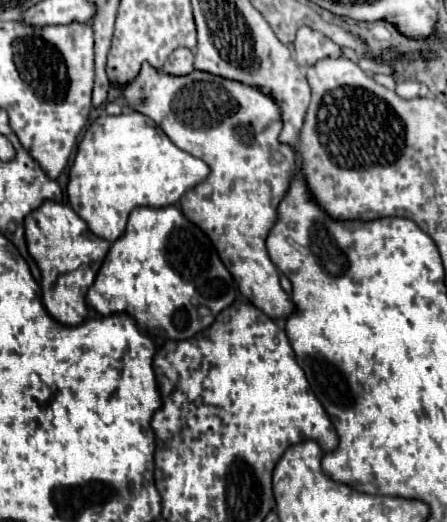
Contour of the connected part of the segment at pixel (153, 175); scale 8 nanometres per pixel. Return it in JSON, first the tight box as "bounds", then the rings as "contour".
{"bounds":[68,112,210,242],"contour":[[[138,112],[120,116],[98,116],[78,144],[70,180],[68,204],[92,230],[92,234],[114,242],[124,234],[128,214],[138,206],[172,206],[180,196],[200,184],[210,168],[192,154],[176,148],[168,136]]]}

